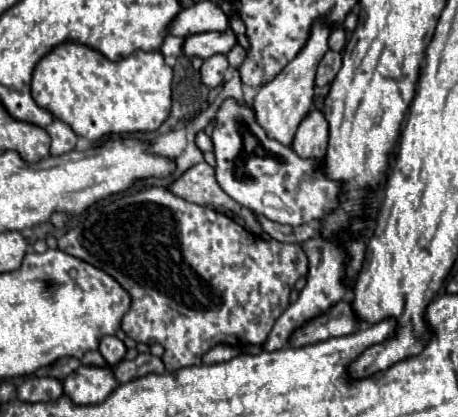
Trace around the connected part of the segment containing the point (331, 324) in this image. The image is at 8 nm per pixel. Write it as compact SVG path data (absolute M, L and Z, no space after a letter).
M340 301L326 315L318 317L318 319L306 323L302 329L294 331L292 345L300 347L300 345L316 343L316 341L326 341L332 337L344 337L344 335L350 335L352 331L356 331L356 327L358 327L358 321L356 321L356 317L352 317L350 303Z

